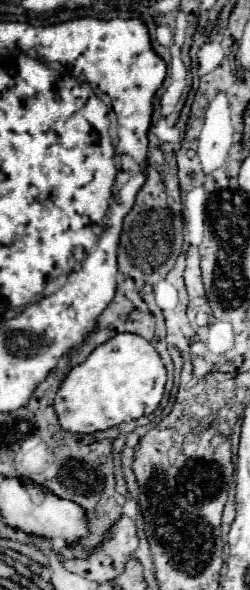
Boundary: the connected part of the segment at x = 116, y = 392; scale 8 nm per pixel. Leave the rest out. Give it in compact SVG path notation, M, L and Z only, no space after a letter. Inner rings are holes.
M121 334L111 338L107 344L95 348L91 356L75 366L69 376L63 380L57 396L55 396L55 412L59 418L59 424L73 434L93 434L107 428L115 428L123 422L137 420L141 416L153 414L165 394L165 382L167 382L167 370L163 366L163 360L155 352L155 348L137 334Z

